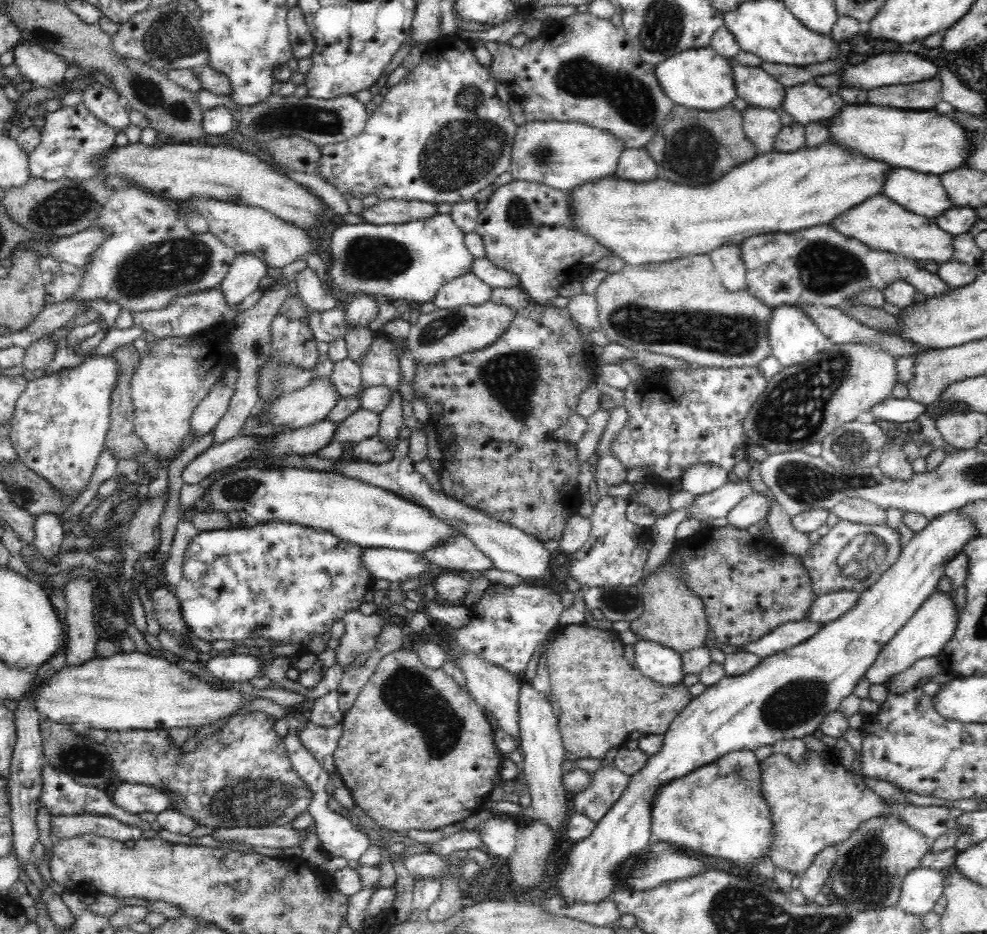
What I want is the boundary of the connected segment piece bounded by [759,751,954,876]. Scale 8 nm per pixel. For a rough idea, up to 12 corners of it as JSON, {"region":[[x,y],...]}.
{"region":[[807,751],[759,764],[773,827],[766,855],[802,875],[818,852],[876,816],[899,816],[930,844],[947,806],[886,803]]}

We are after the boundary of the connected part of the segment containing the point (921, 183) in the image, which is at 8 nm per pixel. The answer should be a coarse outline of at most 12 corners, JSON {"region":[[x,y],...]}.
{"region":[[891,167],[880,194],[930,219],[952,206],[937,175]]}

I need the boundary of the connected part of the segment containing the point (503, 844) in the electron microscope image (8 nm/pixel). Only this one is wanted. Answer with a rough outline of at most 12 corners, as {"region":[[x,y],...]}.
{"region":[[508,814],[476,826],[497,858],[514,853],[520,828]]}

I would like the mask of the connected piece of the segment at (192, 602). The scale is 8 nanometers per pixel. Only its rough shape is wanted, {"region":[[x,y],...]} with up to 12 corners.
{"region":[[270,521],[200,531],[191,636],[310,640],[363,603],[362,547]]}

